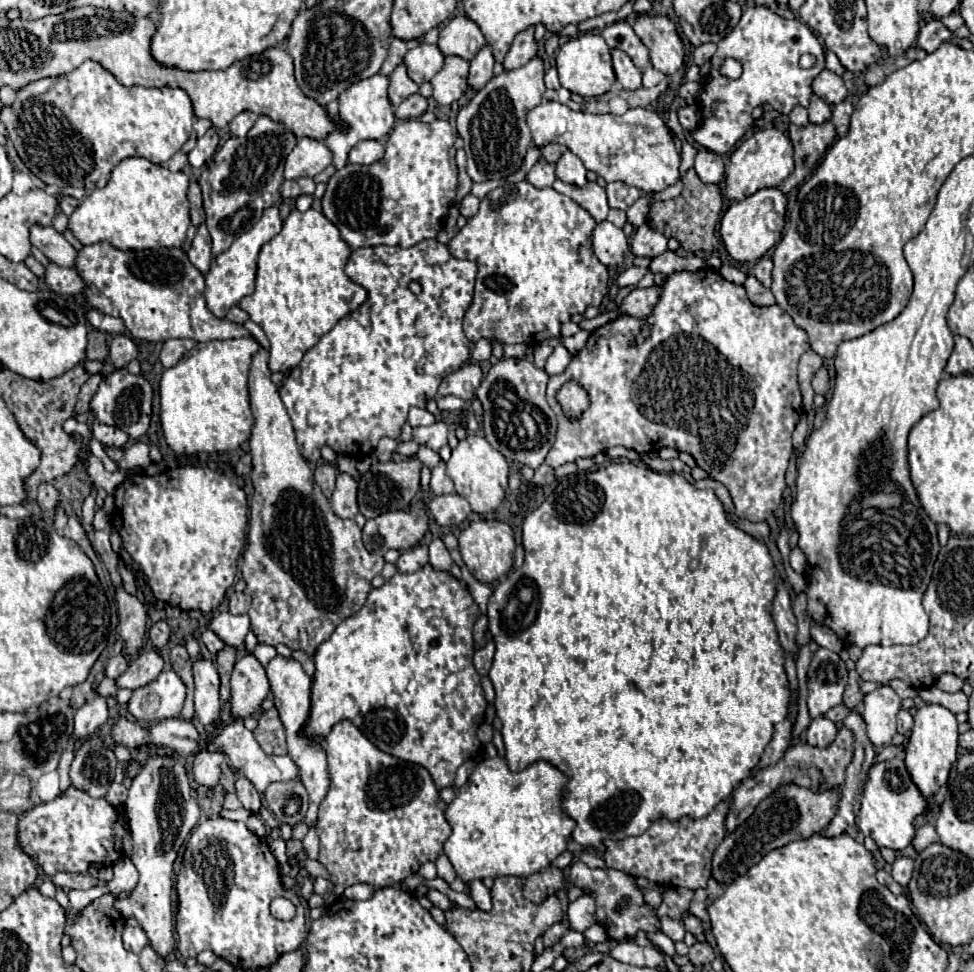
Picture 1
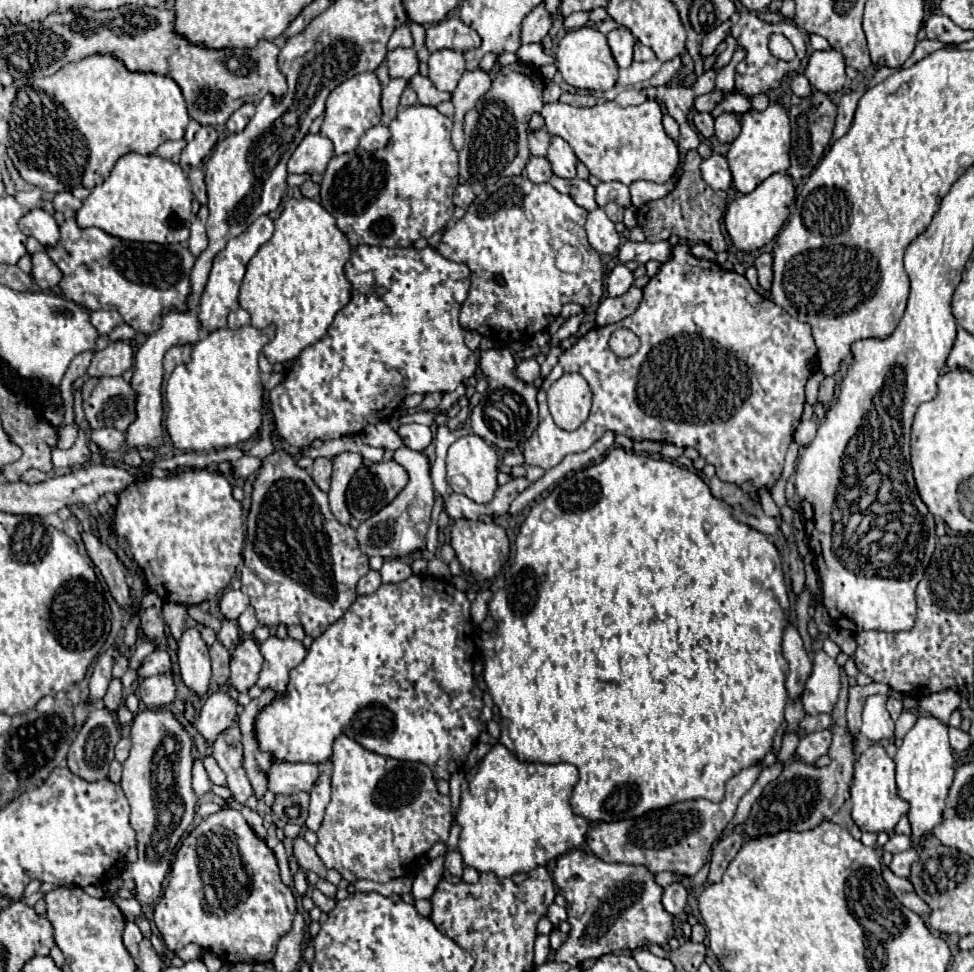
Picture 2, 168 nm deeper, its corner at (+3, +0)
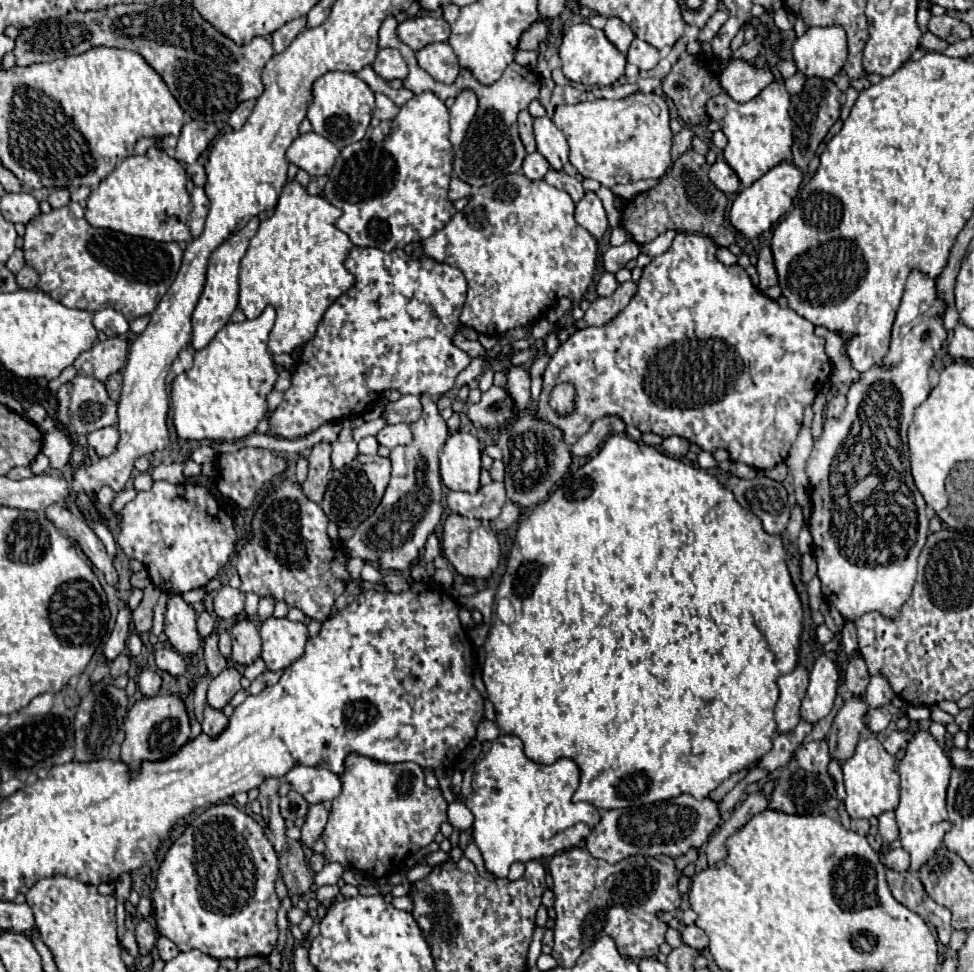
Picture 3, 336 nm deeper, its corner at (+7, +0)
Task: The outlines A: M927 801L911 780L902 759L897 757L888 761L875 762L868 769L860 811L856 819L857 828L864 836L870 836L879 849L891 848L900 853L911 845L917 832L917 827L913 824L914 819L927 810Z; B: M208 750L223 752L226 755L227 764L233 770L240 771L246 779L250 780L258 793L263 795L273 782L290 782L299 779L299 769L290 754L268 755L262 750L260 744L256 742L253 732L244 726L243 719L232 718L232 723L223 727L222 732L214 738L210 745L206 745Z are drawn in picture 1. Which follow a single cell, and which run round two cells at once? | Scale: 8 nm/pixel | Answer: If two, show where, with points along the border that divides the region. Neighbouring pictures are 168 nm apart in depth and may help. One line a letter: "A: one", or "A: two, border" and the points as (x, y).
A: one
B: one

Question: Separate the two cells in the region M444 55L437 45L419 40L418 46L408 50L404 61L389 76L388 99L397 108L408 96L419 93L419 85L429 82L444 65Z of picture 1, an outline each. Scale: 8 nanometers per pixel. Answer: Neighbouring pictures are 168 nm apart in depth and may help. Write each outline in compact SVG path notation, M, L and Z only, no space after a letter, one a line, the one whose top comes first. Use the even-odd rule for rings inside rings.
M419 40L416 48L406 52L403 63L406 65L408 76L414 83L421 85L429 82L434 74L442 68L444 58L437 45Z
M401 63L392 71L389 80L388 99L390 99L392 107L395 109L401 102L406 100L408 96L419 93L419 84L414 83L408 76L404 63Z

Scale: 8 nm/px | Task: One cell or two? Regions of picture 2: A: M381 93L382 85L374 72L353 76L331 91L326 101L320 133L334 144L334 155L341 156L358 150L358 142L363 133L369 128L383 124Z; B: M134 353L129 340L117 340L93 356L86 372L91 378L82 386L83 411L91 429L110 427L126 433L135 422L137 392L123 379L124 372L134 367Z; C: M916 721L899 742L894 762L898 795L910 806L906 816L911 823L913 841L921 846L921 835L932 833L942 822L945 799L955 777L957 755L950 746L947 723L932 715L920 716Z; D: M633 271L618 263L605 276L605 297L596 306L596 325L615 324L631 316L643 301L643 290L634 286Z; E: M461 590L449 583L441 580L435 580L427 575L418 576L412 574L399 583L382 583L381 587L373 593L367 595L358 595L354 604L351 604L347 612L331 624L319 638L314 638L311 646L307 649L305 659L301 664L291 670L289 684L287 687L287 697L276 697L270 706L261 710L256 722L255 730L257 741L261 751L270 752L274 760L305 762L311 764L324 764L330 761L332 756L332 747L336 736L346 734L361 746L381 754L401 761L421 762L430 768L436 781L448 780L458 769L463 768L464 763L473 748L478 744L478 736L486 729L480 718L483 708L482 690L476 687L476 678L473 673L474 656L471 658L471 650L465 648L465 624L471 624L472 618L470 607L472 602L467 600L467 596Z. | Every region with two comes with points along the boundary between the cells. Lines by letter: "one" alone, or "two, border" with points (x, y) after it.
A: one
B: two, border (122, 375), (106, 375), (91, 377)
C: one
D: two, border (633, 286), (620, 295), (614, 297), (605, 296)
E: one

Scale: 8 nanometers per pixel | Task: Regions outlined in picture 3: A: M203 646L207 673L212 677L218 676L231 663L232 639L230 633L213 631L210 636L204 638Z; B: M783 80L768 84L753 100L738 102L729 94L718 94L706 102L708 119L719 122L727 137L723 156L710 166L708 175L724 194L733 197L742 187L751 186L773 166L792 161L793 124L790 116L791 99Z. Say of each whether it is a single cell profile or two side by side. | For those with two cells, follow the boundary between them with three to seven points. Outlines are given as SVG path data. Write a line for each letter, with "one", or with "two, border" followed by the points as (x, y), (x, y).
A: two, border (219, 633), (217, 647), (229, 660)
B: two, border (723, 156), (726, 163), (735, 172), (742, 186)

